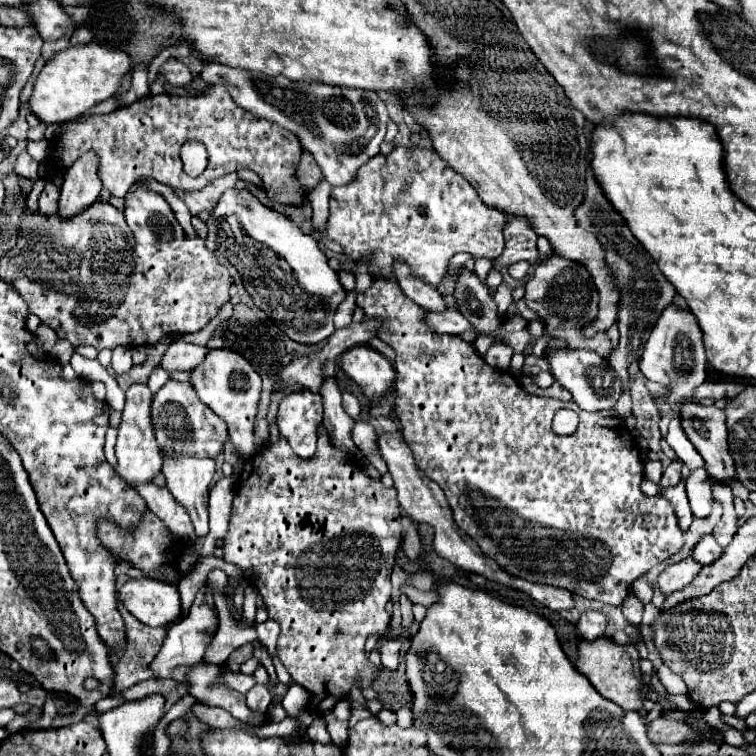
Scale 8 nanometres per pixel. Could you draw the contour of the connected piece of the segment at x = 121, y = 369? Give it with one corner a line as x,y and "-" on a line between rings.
117,347
113,349
113,361
111,361
111,367
115,369
117,375
123,375
131,369
131,349
129,347

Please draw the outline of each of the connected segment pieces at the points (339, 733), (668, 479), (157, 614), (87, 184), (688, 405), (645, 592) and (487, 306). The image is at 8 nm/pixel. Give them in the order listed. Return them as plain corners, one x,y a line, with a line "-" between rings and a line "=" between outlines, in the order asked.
327,713
323,719
327,721
327,731
329,731
333,743
337,747
345,747
347,745
347,721
337,721
333,717
333,713
=
679,459
671,461
671,465
665,469
663,473
663,479
661,479
661,485
663,487
671,487
671,485
677,485
679,479
681,479
681,469
683,469
683,463
=
129,579
119,589
121,601
141,623
149,627
169,627
183,619
177,585
159,579
=
87,153
63,177
57,215
63,221
73,219
81,211
85,211
85,207
99,201
99,193
101,181
97,181
97,161
93,161
93,155
=
681,401
679,405
681,405
679,411
681,411
683,431
685,431
687,439
695,445
695,449
701,453
701,457
705,459
709,477
713,477
715,481
735,479
733,459
731,459
729,447
727,447
727,427
725,427
725,413
723,413
723,409
719,409
715,405
709,405
709,407
707,405
699,405
695,401
=
639,577
639,579
633,583
633,591
635,591
635,595
637,595
643,603
649,603
651,597
653,597
653,589
649,587
649,583
647,583
645,577
=
469,269
457,271
453,299
457,303
457,309
463,313
463,317
479,333
495,335
495,329
501,323
501,317
497,315
497,305
491,297
491,291
481,283
475,271
469,271

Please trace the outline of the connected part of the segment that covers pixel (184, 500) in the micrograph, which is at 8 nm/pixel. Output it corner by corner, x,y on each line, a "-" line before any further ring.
163,459
167,489
189,513
195,533
209,533
209,487
215,477
215,459

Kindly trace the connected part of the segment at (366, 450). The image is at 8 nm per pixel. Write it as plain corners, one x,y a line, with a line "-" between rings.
355,421
351,437
353,437
353,443
357,445
357,449
365,455
365,459
379,473
387,473
387,463
383,461
383,457
379,453
379,447
377,447
377,433
375,433
375,429
367,421

